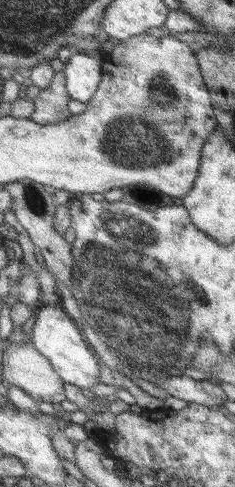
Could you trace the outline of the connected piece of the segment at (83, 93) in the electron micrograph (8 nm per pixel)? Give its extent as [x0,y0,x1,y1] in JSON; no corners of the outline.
[65,53,103,103]

